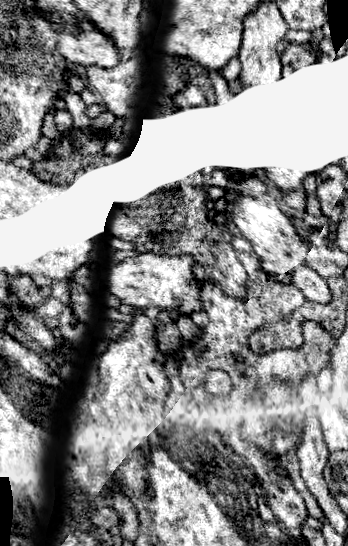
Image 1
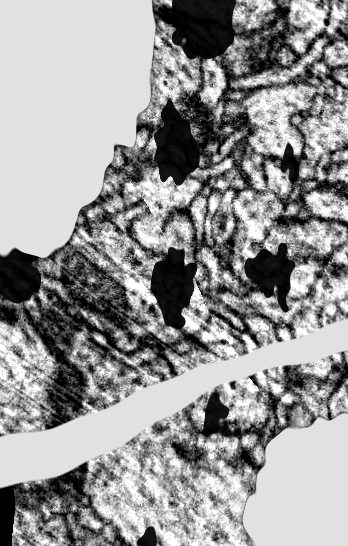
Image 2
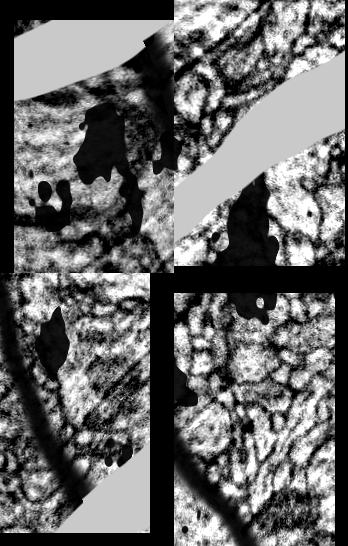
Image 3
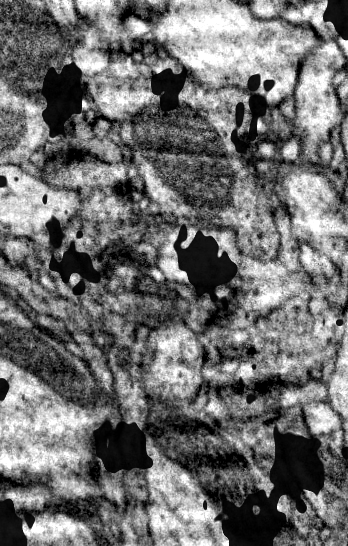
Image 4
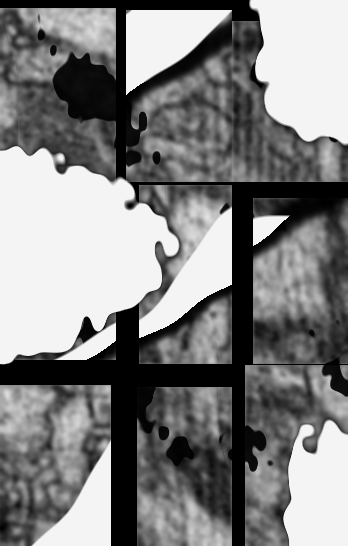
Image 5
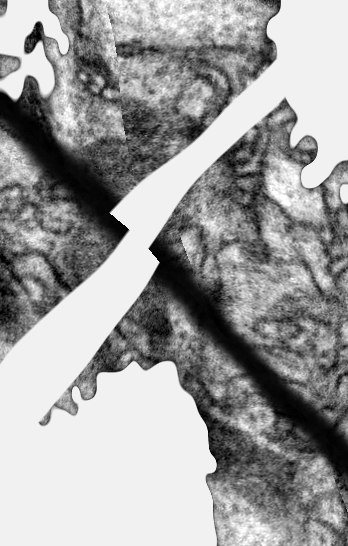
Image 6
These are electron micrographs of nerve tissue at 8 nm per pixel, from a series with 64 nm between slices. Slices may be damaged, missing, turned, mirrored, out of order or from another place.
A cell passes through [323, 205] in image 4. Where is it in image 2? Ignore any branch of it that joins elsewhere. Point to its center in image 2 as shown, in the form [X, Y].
[270, 108]

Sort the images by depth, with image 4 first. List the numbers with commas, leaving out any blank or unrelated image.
4, 1, 5, 6, 3, 2

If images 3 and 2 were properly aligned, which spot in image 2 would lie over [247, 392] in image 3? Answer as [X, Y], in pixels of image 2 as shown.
[249, 307]

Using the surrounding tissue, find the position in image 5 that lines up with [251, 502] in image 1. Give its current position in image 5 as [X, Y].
[246, 129]

